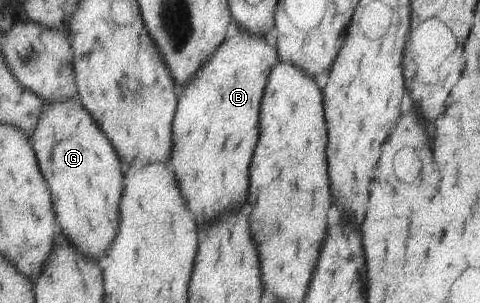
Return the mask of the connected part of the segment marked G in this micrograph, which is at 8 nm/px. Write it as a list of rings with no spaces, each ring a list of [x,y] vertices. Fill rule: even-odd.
[[[73,99],[63,103],[45,102],[39,120],[40,124],[34,136],[34,150],[40,158],[40,168],[44,170],[44,176],[52,186],[52,198],[56,202],[56,214],[60,218],[64,234],[82,254],[88,254],[88,258],[98,260],[108,254],[118,234],[118,224],[120,224],[118,204],[124,190],[122,164],[116,156],[114,146],[106,138],[101,126],[98,126],[97,120],[79,100]]]

